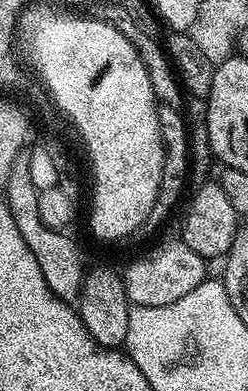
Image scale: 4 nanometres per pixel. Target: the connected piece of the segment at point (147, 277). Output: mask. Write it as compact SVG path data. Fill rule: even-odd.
M181 238L166 240L159 248L151 250L147 256L134 260L123 273L125 294L131 305L164 306L191 293L196 286L207 279L208 260L196 254Z

